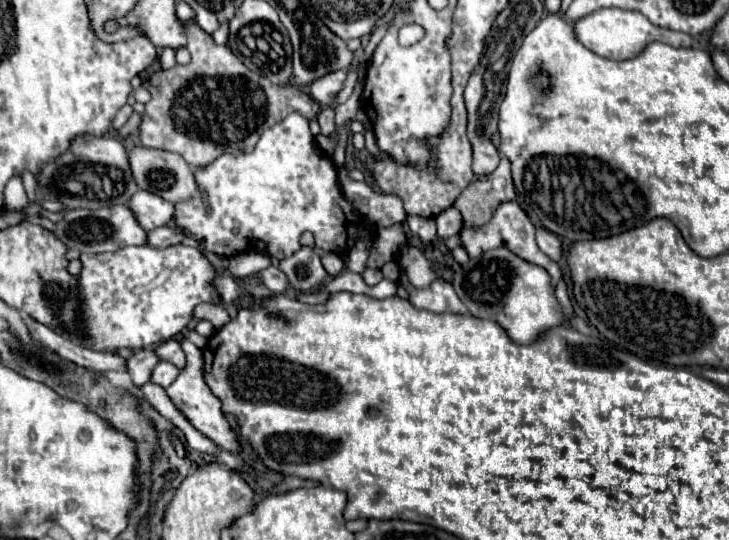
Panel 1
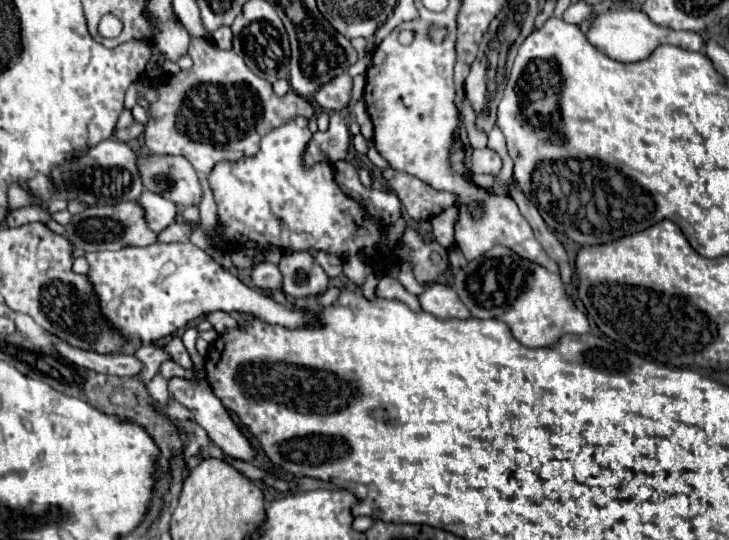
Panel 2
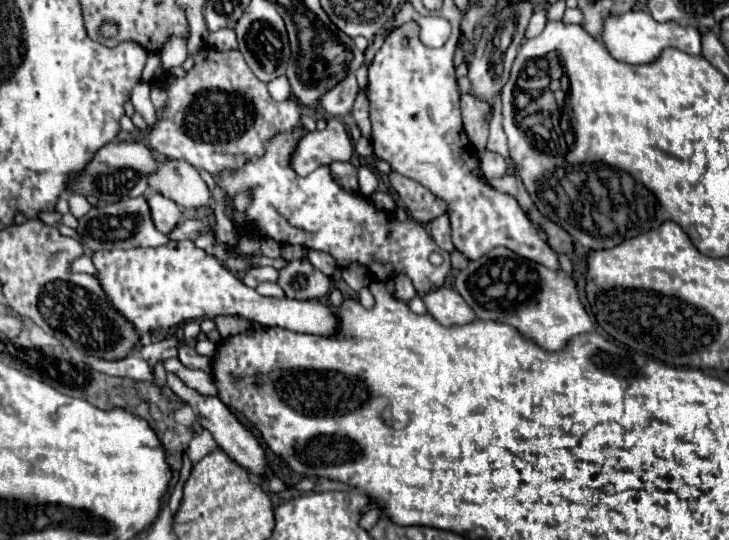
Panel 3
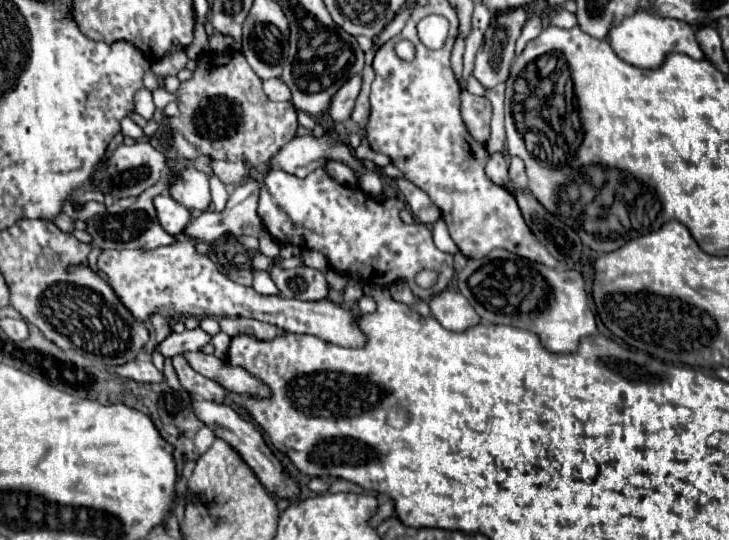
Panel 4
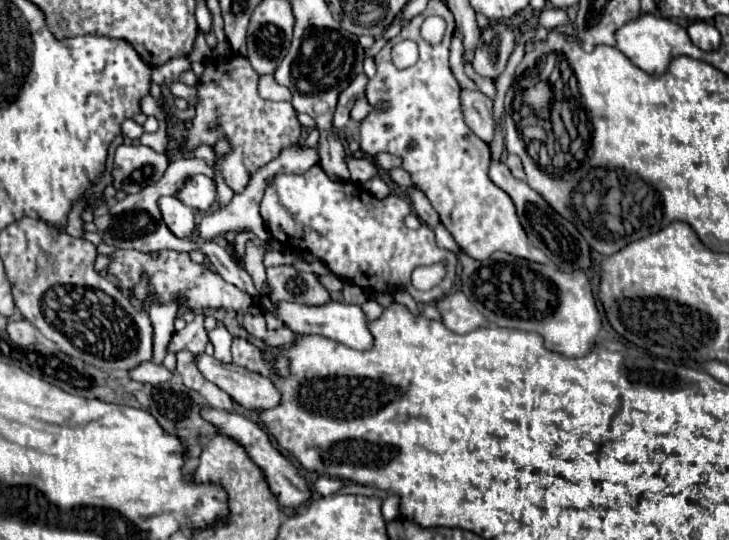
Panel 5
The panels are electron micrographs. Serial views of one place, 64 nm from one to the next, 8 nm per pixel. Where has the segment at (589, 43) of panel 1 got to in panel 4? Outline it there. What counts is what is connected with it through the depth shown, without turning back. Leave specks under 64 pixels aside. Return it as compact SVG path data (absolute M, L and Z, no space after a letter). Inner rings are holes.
M638 10L636 14L626 16L620 24L614 24L608 32L608 42L610 48L616 52L616 56L638 68L658 68L668 52L682 52L698 60L702 58L702 50L690 24L670 18L658 18L648 10Z

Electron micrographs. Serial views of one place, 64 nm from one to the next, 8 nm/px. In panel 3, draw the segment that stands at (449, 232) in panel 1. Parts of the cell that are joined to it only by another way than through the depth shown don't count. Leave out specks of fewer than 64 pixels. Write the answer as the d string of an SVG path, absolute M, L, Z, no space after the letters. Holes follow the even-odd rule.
M442 214L438 216L436 220L430 222L430 234L434 238L434 242L442 248L442 250L452 250L452 238L450 238L450 220L448 220L448 214Z

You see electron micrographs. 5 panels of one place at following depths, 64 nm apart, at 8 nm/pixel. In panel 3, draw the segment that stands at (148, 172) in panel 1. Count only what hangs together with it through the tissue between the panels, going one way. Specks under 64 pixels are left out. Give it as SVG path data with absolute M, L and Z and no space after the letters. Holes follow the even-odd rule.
M164 160L158 164L156 172L148 176L148 186L182 208L202 208L210 198L198 170L186 160Z

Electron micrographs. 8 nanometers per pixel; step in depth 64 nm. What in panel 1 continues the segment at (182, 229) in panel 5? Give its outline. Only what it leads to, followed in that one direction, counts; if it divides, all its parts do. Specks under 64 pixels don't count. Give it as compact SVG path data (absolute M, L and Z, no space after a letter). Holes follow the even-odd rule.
M138 190L136 196L132 196L132 200L128 202L128 208L134 212L138 224L144 230L154 230L158 226L168 224L174 214L174 204L144 190Z

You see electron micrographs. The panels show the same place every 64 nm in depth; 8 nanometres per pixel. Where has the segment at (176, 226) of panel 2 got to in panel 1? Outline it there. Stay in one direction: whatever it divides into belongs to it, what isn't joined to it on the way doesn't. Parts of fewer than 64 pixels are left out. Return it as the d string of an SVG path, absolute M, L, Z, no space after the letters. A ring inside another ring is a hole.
M160 226L148 232L148 240L146 244L150 248L166 248L172 244L178 244L182 240L182 234L174 228L174 226Z

